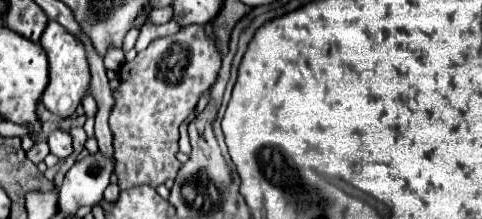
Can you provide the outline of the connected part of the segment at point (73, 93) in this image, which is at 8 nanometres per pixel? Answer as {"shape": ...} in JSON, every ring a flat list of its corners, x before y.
{"shape":[[49,22,41,36,41,46,47,52,47,60,49,60,49,84,41,96,41,102,47,110,57,114,59,118,69,118,81,104,85,92,89,92,91,74,89,74,85,44,77,36,69,34,61,24]]}

